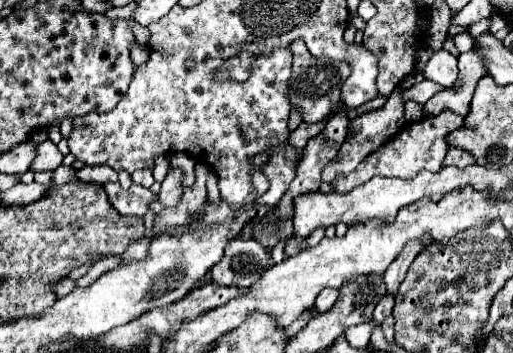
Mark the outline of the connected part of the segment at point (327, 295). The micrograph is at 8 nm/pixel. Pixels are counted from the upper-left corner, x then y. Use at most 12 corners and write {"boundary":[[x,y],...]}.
{"boundary":[[322,290],[316,298],[318,312],[328,312],[338,298],[338,290]]}

